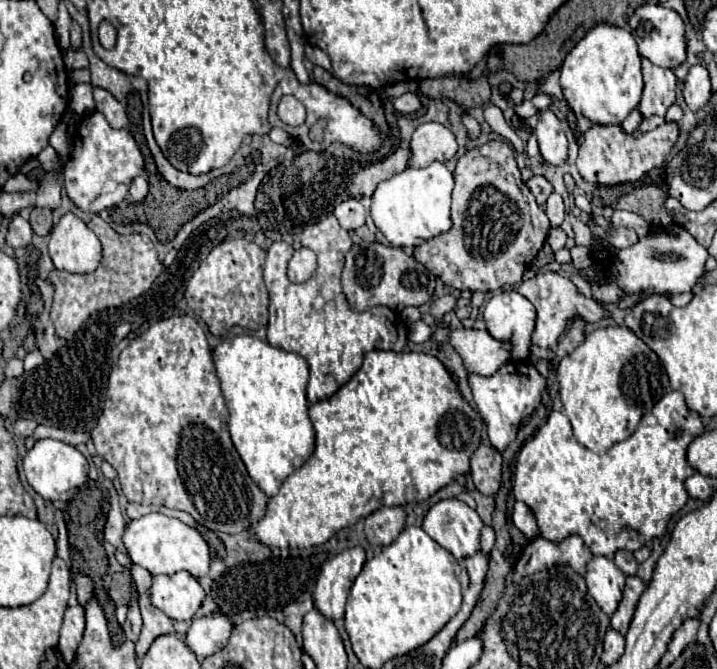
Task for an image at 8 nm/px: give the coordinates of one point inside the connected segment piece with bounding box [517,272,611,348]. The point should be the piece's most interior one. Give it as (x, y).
(557, 300)

